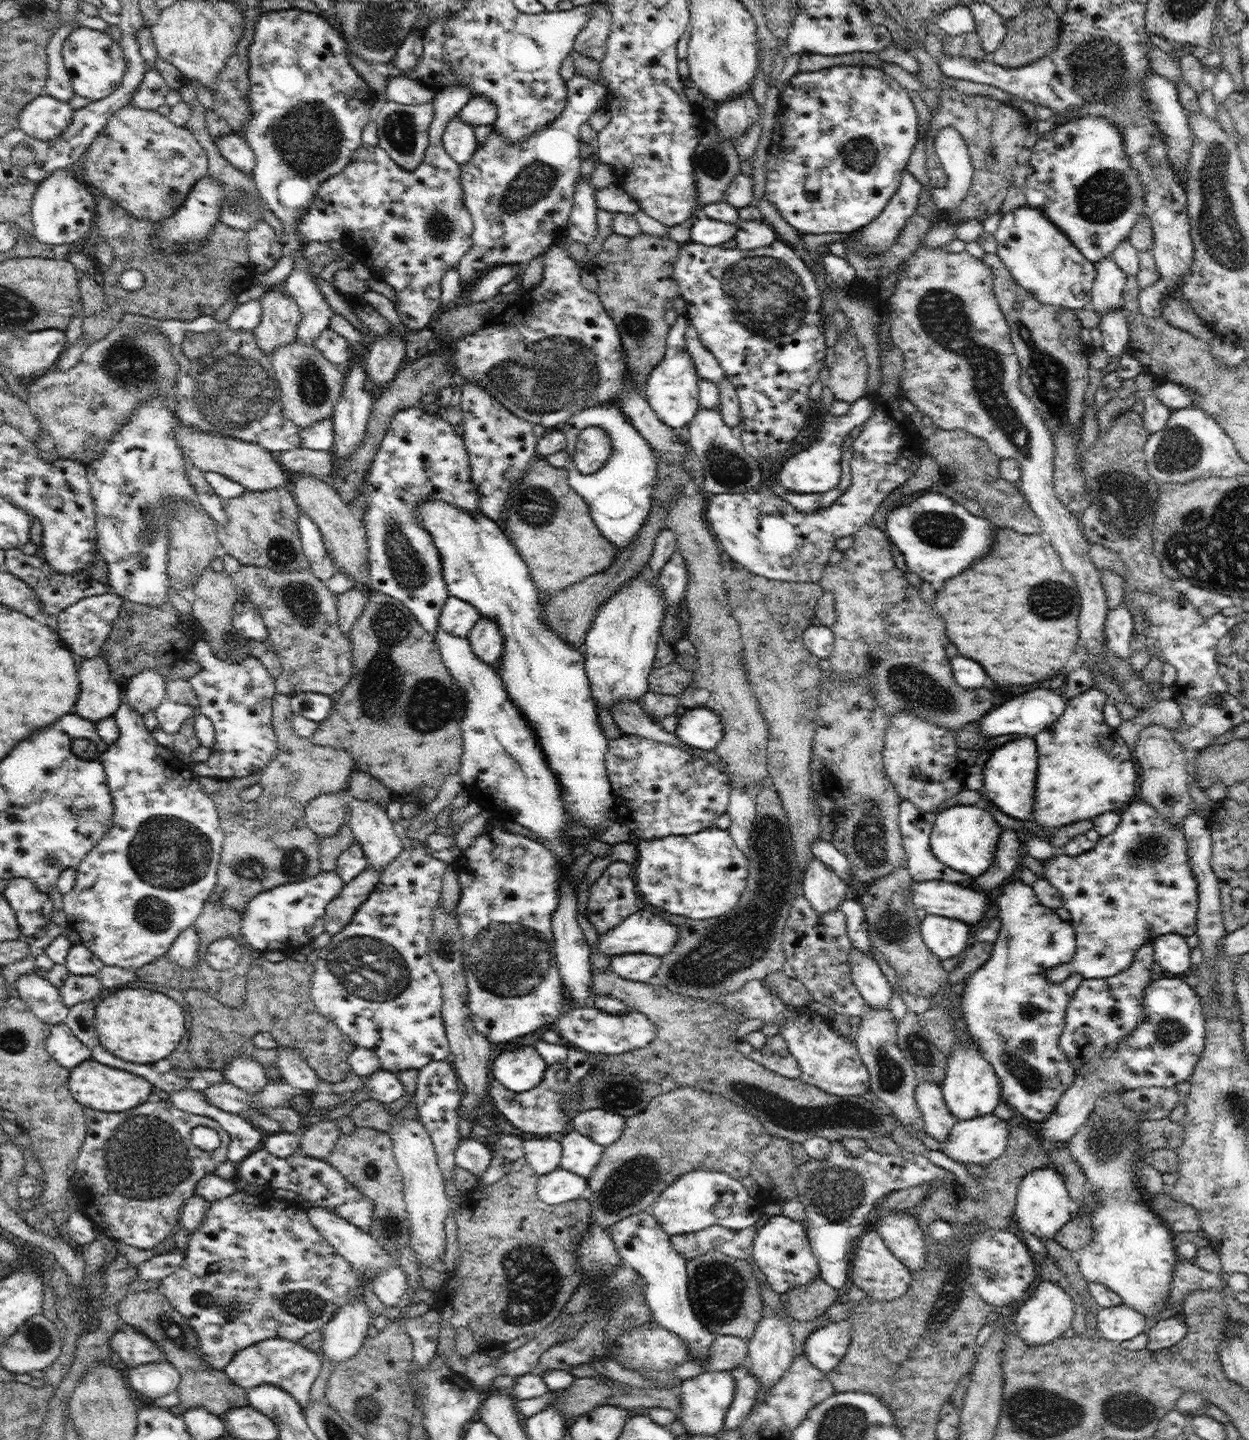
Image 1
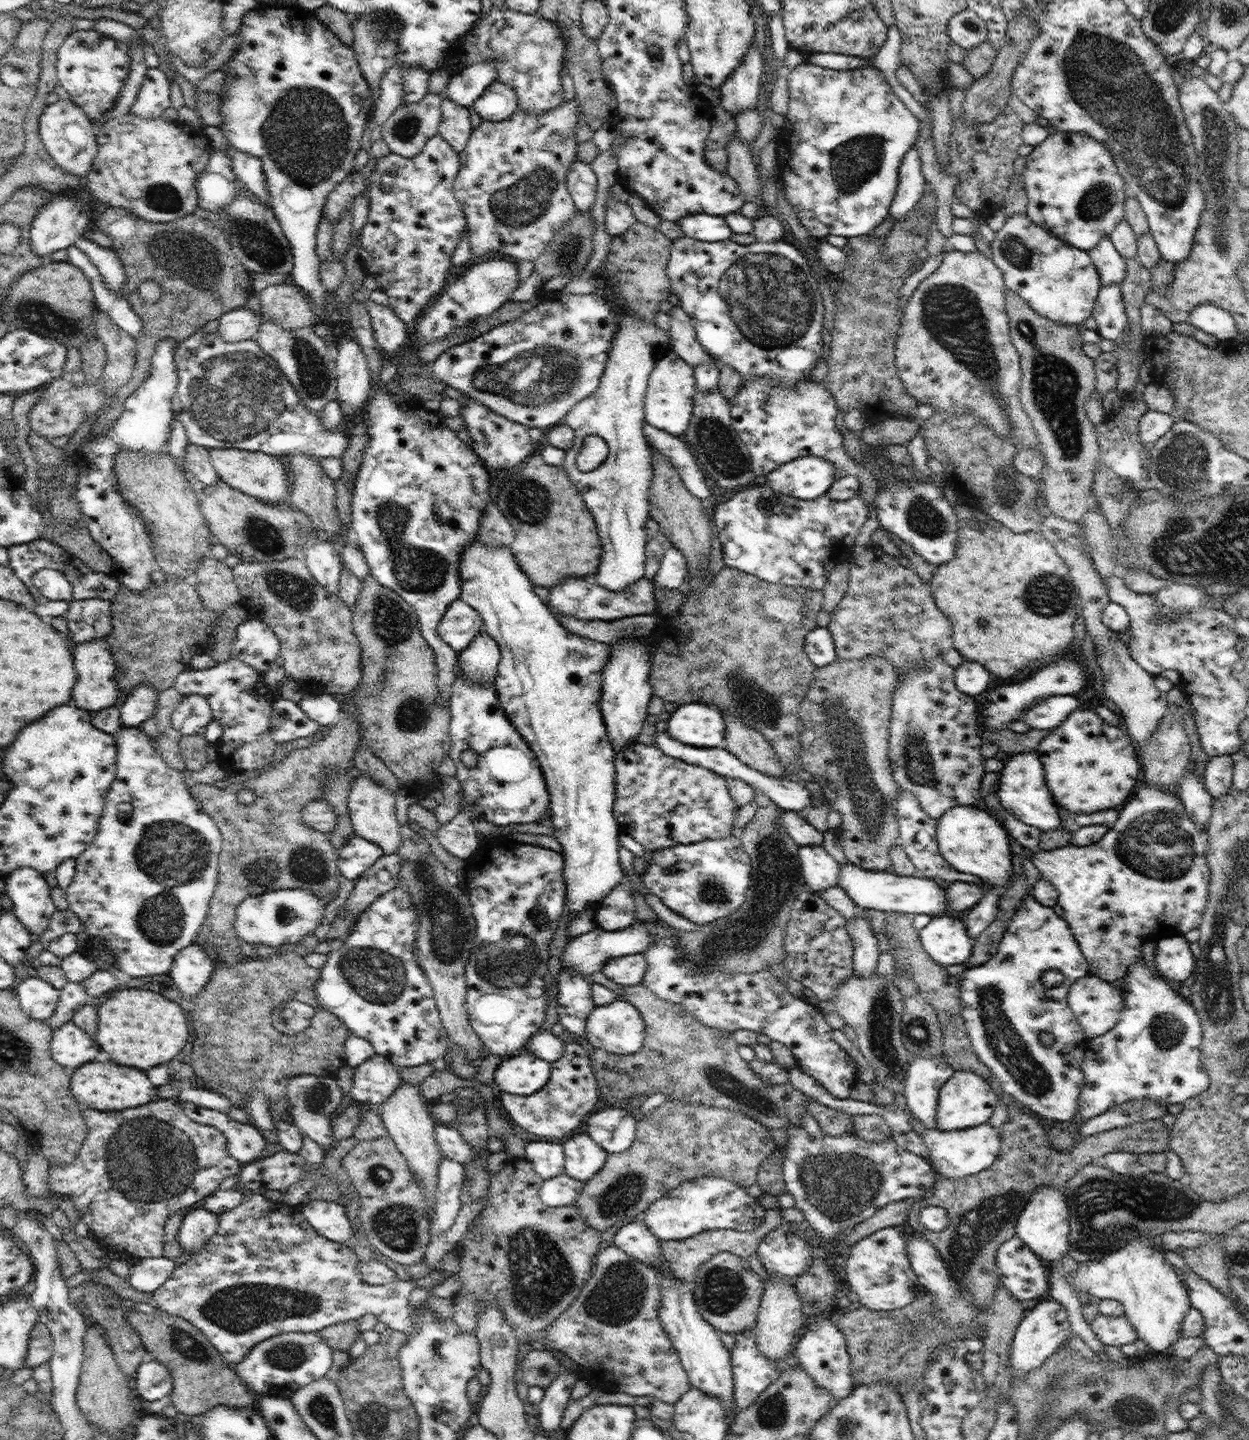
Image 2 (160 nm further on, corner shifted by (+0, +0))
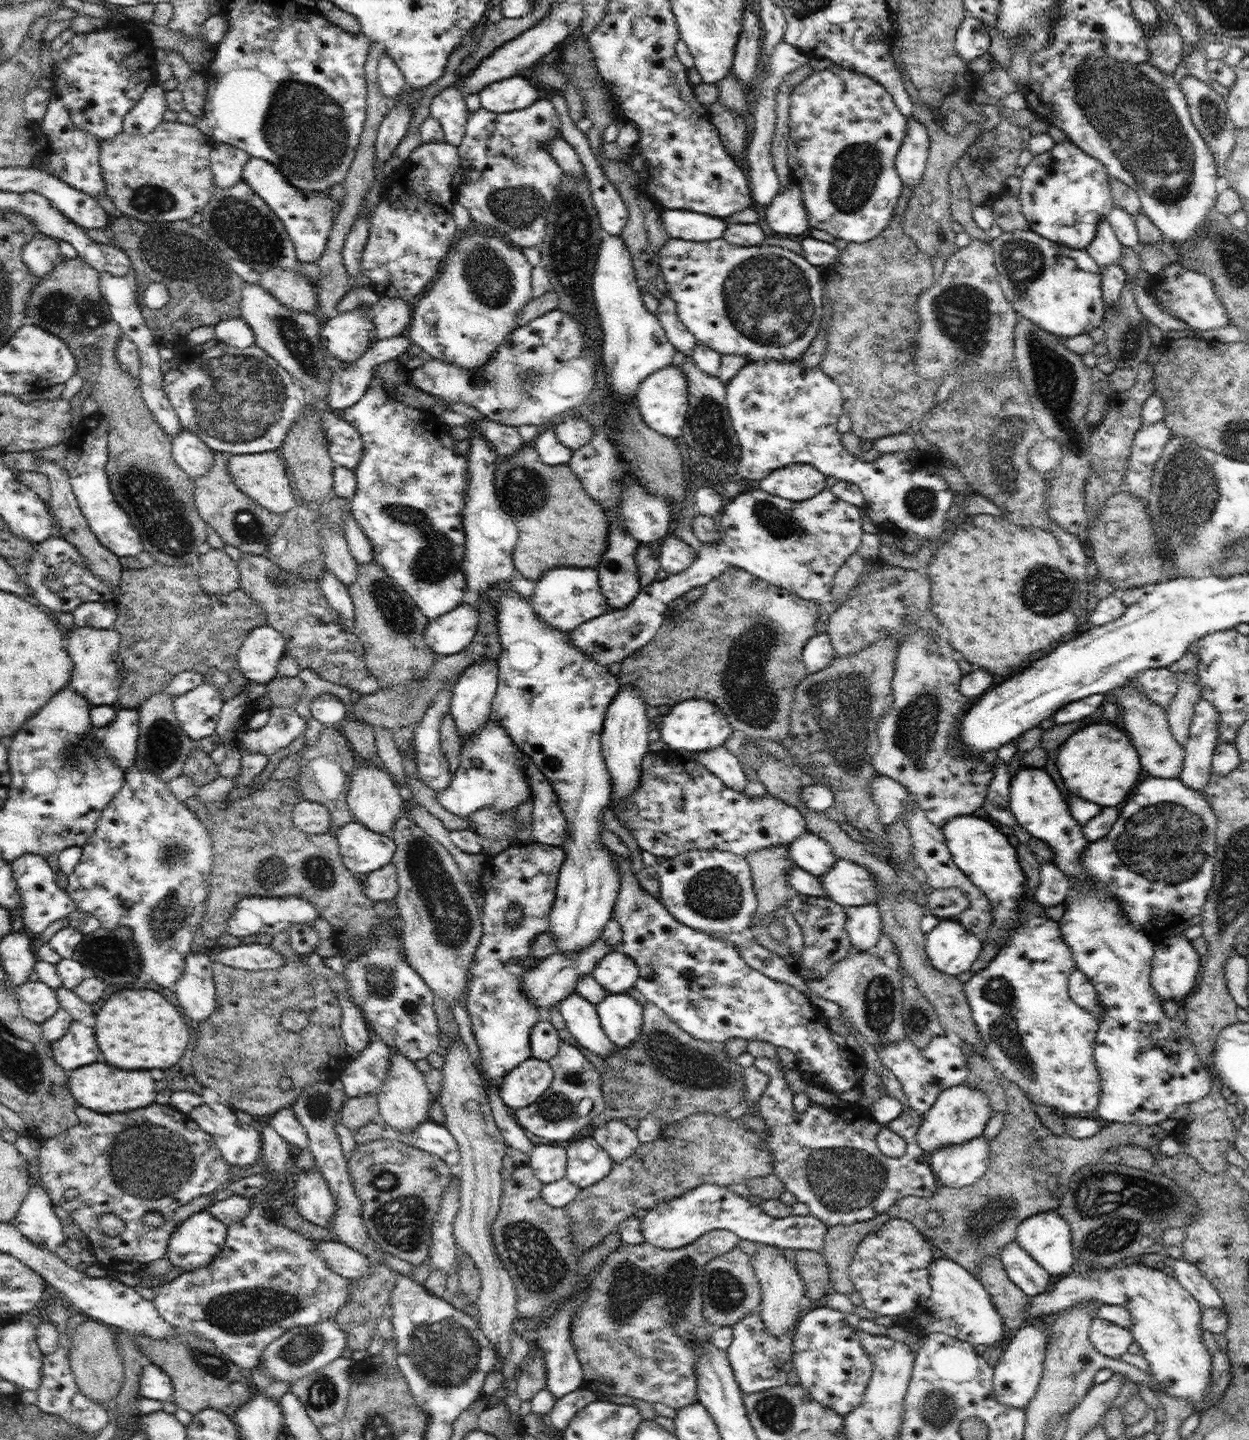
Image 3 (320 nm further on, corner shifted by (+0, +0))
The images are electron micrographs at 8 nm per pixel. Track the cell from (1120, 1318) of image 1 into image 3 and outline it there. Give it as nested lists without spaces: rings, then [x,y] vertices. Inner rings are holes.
[[[1096,1315],[1090,1325],[1089,1340],[1102,1354],[1113,1359],[1124,1356],[1128,1352],[1128,1346],[1134,1342],[1131,1330]]]

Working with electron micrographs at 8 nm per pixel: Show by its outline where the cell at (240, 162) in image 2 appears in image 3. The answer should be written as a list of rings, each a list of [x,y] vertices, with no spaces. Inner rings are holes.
[[[251,157],[244,165],[242,181],[250,185],[255,194],[260,196],[284,223],[299,263],[316,263],[326,250],[328,235],[339,215],[341,203],[334,200],[328,191],[304,192],[296,188],[288,182],[275,164],[262,158]]]

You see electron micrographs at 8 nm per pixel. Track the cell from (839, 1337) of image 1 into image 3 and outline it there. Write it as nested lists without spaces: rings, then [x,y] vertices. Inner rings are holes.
[[[822,1303],[800,1316],[793,1338],[793,1370],[801,1385],[820,1404],[835,1410],[840,1416],[850,1414],[861,1401],[873,1376],[873,1359],[863,1349],[859,1337],[846,1320],[846,1314]]]

